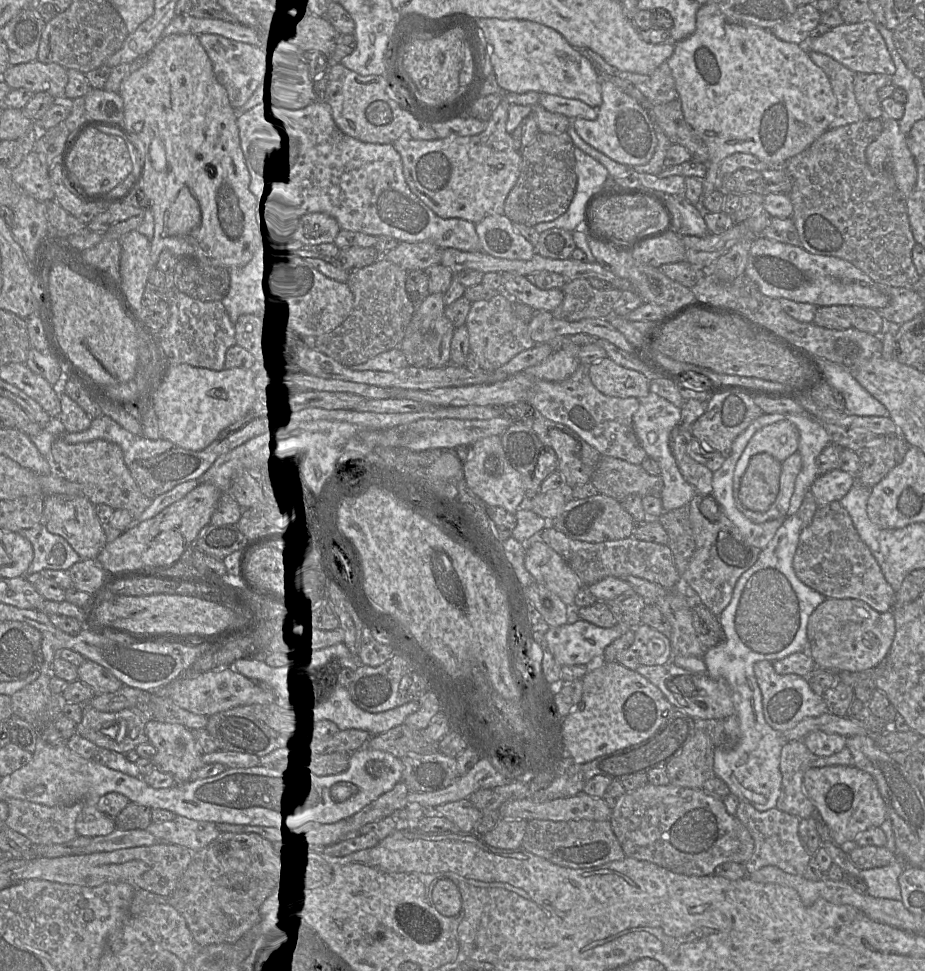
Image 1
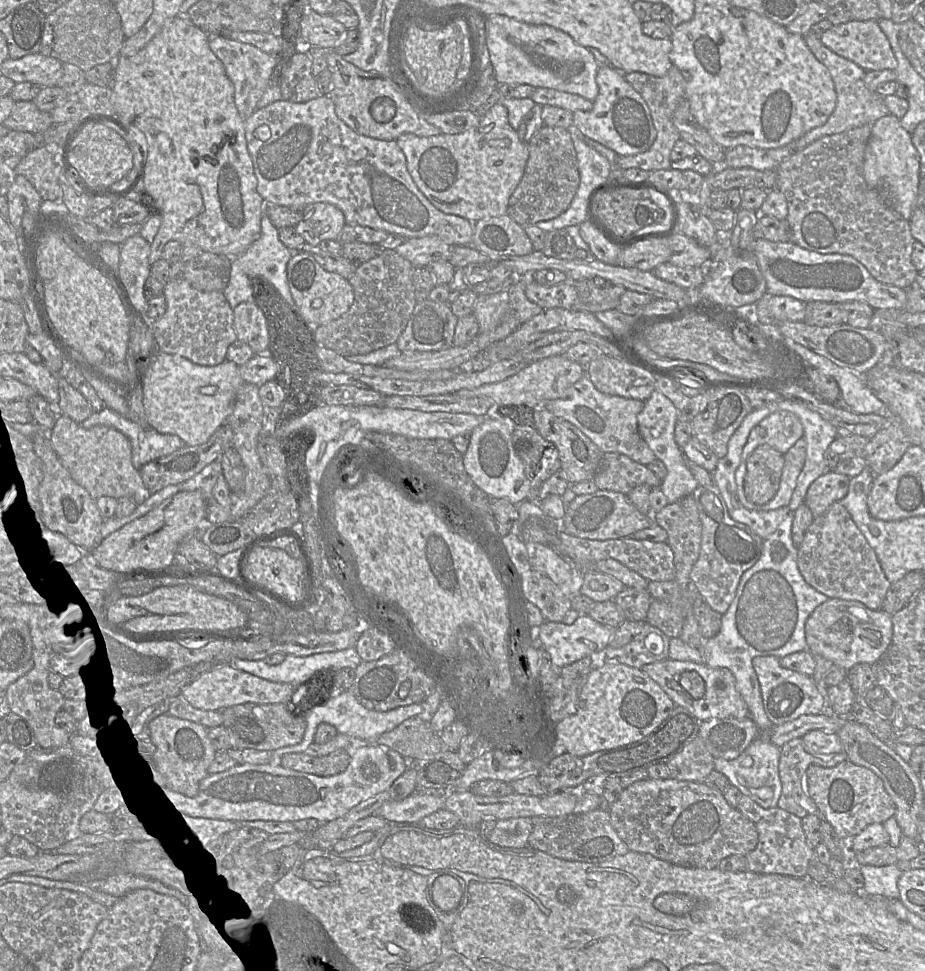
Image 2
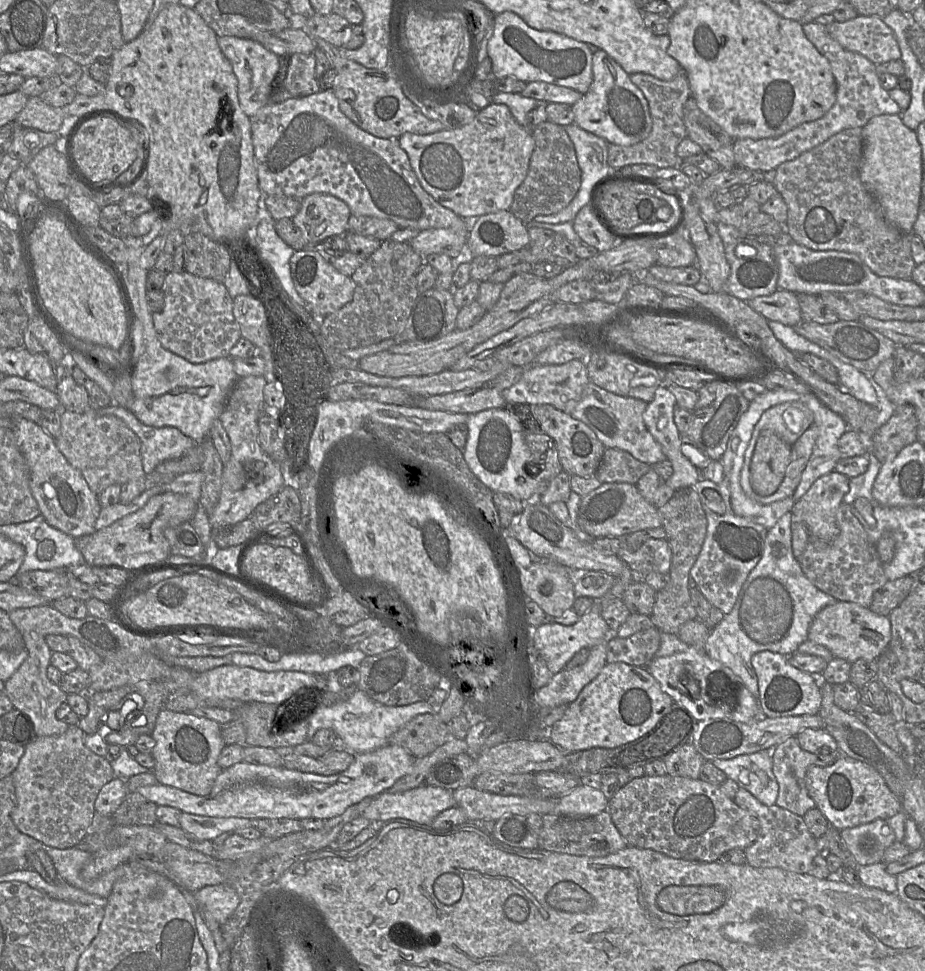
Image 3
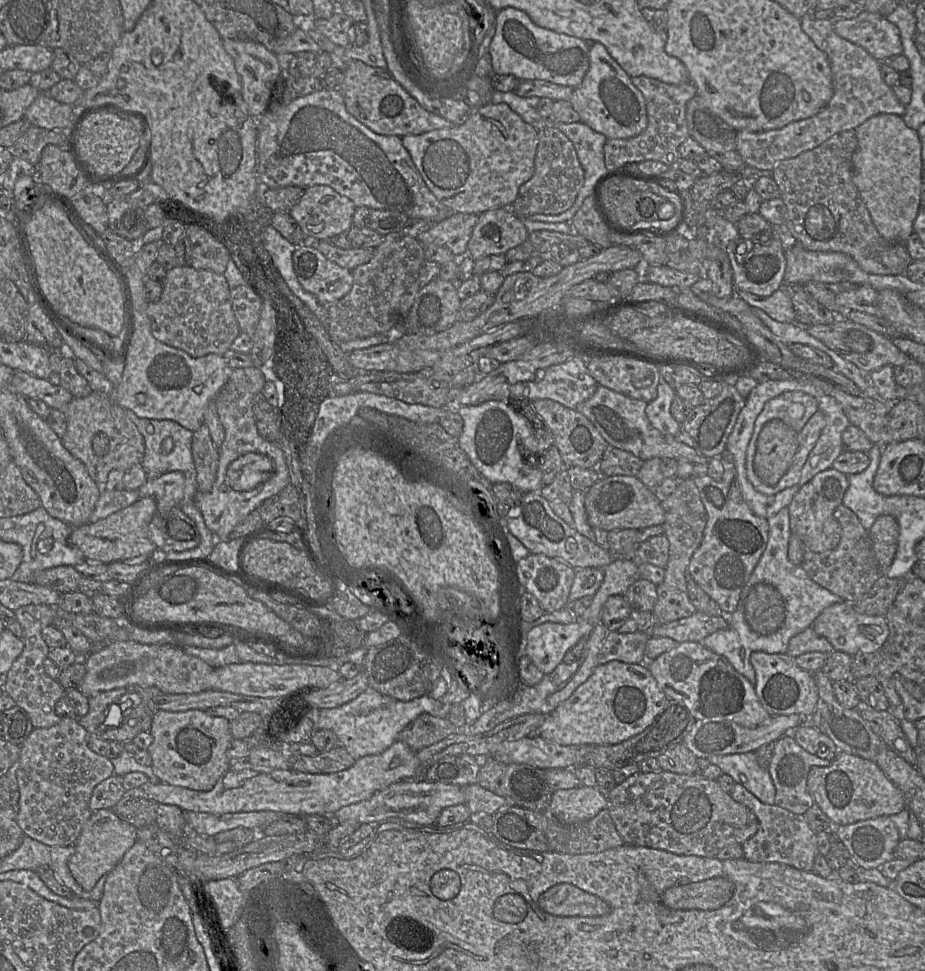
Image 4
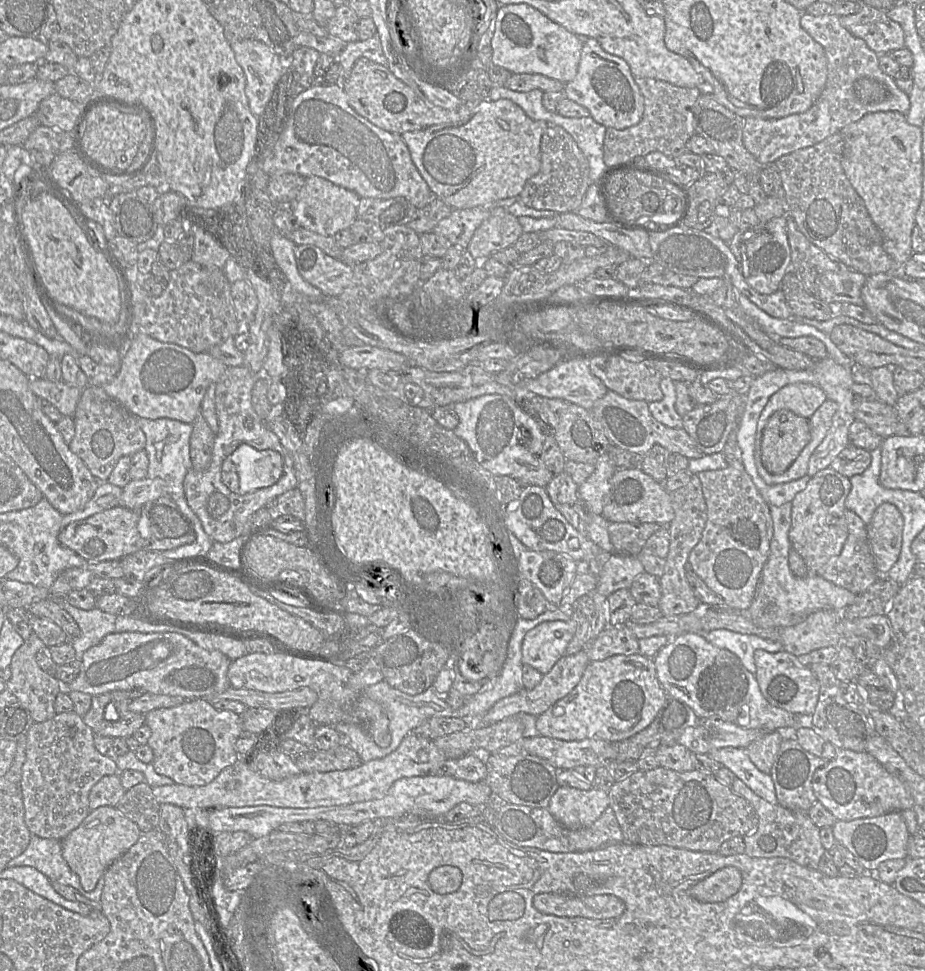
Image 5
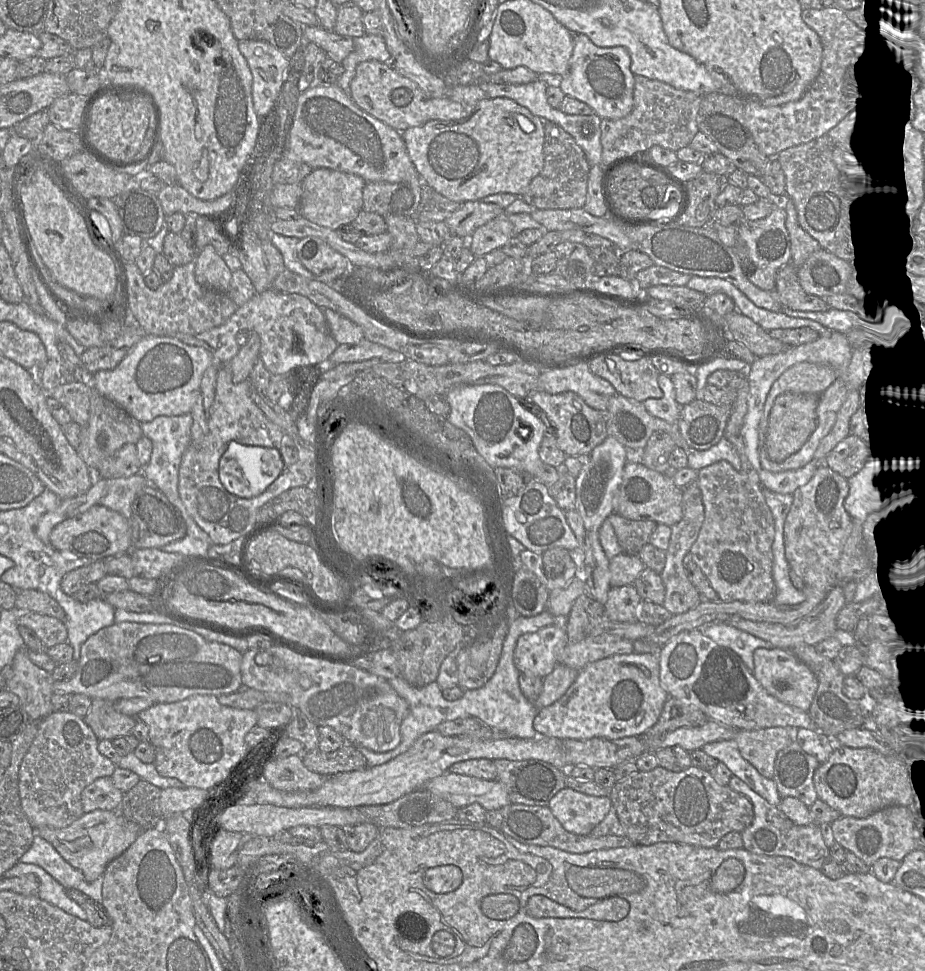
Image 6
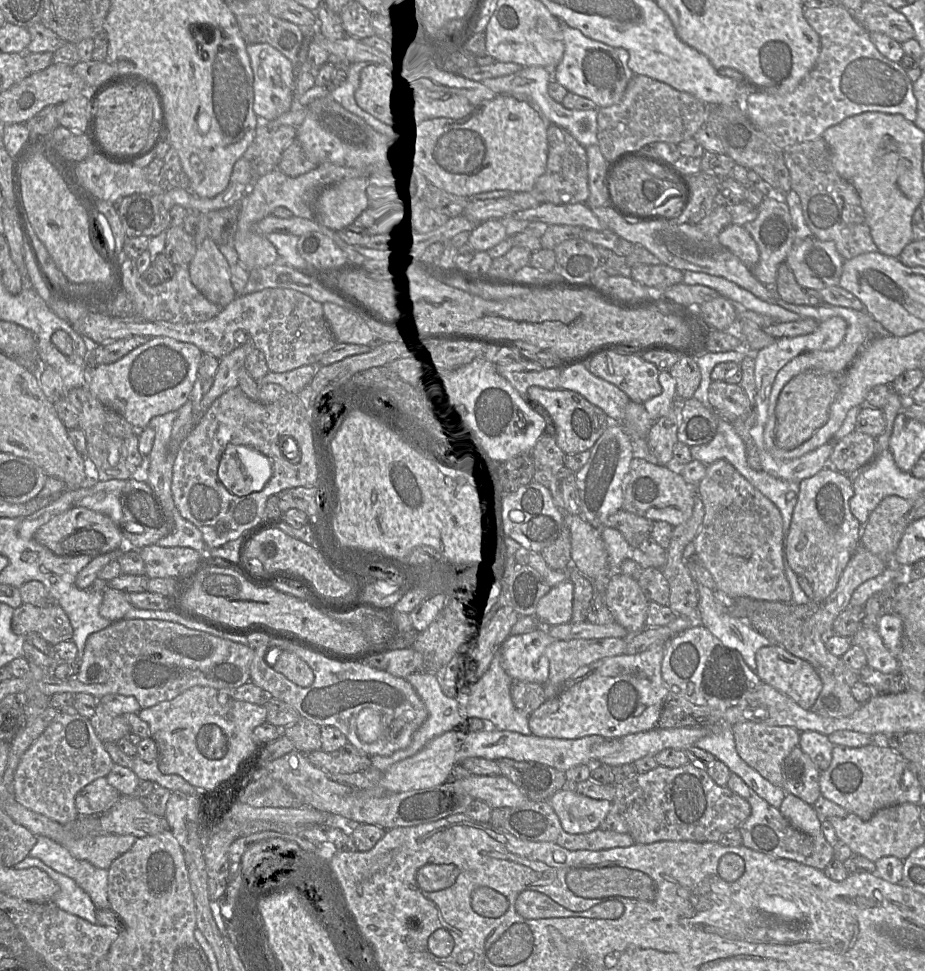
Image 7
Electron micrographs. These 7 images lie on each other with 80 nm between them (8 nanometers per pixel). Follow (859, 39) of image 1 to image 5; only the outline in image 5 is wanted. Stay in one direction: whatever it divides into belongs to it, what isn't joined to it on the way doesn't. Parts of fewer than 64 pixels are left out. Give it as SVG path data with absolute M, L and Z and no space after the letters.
M863 5L856 14L840 16L840 23L855 37L861 38L877 54L890 53L905 47L904 31L899 23L891 20L887 13L872 6Z

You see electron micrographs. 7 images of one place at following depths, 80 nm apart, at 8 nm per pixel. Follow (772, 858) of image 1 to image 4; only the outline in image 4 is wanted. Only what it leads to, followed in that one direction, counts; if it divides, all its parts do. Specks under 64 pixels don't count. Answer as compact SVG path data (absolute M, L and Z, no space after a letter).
M735 783L730 795L750 809L758 819L755 835L741 844L743 858L750 862L776 862L803 871L813 870L815 857L819 854L817 833L810 828L804 814L792 813L776 804L765 804L739 783Z

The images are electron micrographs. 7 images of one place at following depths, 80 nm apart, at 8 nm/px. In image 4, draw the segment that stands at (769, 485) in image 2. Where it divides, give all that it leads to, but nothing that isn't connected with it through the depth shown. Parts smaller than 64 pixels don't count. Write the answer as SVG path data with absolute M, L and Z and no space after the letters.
M779 419L768 421L757 440L754 469L770 486L786 474L798 449L798 433Z

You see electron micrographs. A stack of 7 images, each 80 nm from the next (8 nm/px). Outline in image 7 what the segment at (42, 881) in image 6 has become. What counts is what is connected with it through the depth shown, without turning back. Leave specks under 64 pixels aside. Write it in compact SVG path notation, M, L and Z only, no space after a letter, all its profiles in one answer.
M27 856L13 867L17 869L37 867L44 871L59 886L59 890L51 902L70 914L87 920L91 924L97 924L96 908L91 898L74 880L53 870L40 859L31 856Z

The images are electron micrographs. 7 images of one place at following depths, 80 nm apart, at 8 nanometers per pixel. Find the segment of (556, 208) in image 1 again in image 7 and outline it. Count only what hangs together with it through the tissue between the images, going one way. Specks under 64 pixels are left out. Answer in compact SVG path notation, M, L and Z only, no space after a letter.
M551 123L547 128L548 158L546 171L530 191L539 203L557 205L586 203L590 192L586 148L568 131Z

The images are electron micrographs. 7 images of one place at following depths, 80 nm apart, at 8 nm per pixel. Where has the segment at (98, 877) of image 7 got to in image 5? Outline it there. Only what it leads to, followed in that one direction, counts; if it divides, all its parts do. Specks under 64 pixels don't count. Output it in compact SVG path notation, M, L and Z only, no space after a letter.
M31 835L31 840L26 850L19 856L9 861L7 868L30 866L42 872L51 882L68 885L75 888L87 899L100 903L104 887L104 875L98 880L94 890L86 891L62 855L61 841L41 838Z

